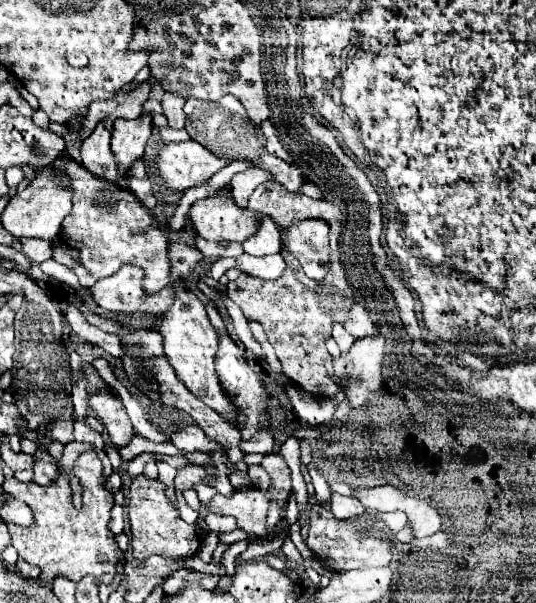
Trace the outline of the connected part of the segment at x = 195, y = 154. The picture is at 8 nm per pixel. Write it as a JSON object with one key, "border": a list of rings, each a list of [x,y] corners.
{"border":[[[194,140],[170,142],[156,158],[164,186],[174,192],[184,192],[192,186],[202,184],[206,178],[228,166],[226,158],[216,158],[208,148]]]}

